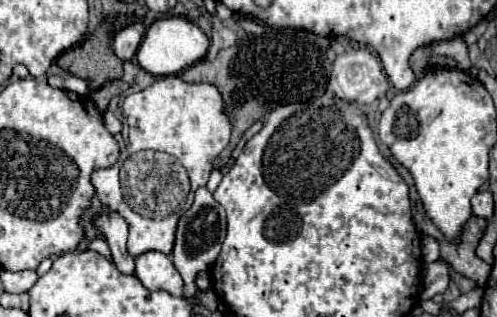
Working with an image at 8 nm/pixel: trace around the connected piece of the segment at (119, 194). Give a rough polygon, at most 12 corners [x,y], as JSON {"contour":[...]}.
{"contour":[[215,85],[125,97],[127,149],[91,183],[127,249],[171,253],[231,117]]}

